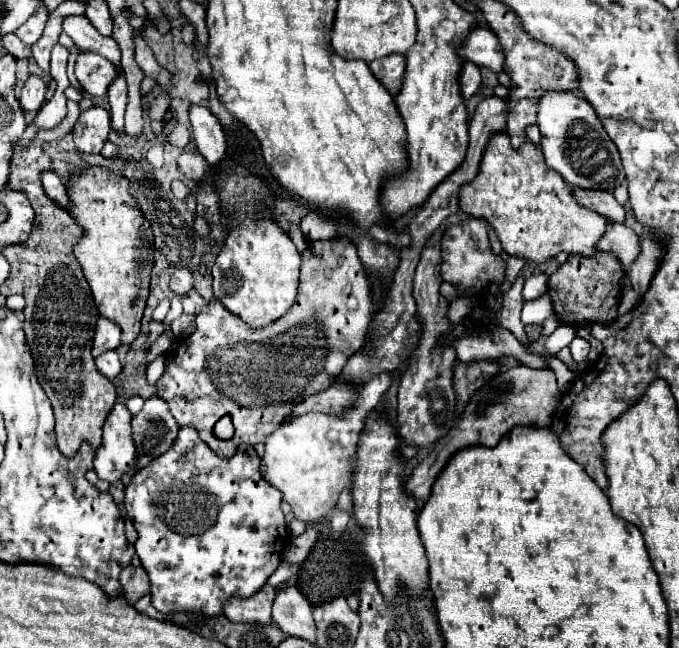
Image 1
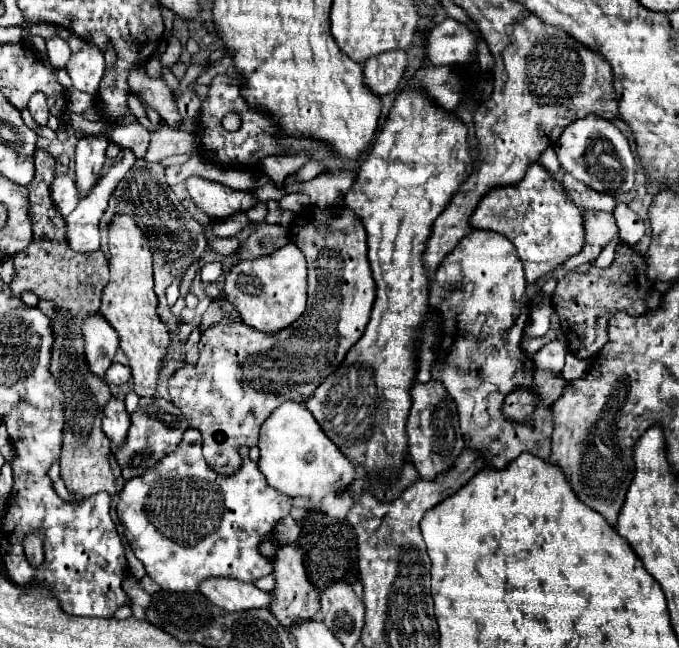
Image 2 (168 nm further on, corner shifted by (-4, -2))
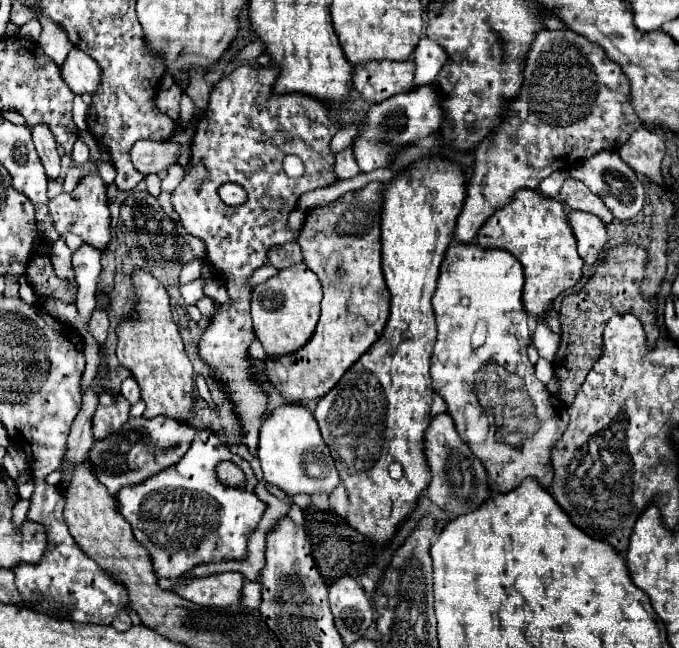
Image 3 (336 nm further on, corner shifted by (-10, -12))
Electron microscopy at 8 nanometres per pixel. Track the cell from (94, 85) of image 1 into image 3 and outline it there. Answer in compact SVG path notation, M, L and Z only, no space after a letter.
M73 48L61 66L61 76L65 84L75 94L93 94L101 84L101 68L91 56Z

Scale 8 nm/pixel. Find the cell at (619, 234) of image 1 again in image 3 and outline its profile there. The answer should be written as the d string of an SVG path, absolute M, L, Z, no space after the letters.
M569 210L567 218L569 218L569 224L577 238L579 256L585 260L585 264L593 266L597 262L599 254L605 250L605 244L609 240L607 226L593 214L585 214L585 212Z

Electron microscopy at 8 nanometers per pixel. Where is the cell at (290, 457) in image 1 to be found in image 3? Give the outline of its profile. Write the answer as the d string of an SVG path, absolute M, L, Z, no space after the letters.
M283 404L271 412L271 416L263 422L259 432L257 456L261 460L265 480L281 488L289 496L311 496L317 492L331 494L341 484L333 458L329 456L329 450L323 444L317 420L309 412L309 408L301 404Z

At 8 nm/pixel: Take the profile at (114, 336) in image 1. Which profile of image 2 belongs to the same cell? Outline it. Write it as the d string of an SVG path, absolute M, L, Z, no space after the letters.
M99 312L91 314L91 318L85 320L83 326L83 338L85 338L85 362L93 374L97 374L101 380L105 380L107 368L113 364L113 356L119 348L119 338L115 330L101 318Z

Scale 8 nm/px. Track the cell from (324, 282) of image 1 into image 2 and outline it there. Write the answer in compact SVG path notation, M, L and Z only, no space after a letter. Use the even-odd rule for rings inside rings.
M343 202L337 208L311 208L309 204L291 224L291 240L305 254L309 264L309 288L307 310L289 328L277 334L263 334L245 326L243 322L221 320L221 324L201 334L201 350L197 366L185 364L169 378L171 402L183 412L191 428L203 434L203 458L217 474L235 474L241 468L239 446L257 446L259 428L267 416L283 402L305 402L309 394L325 380L345 358L347 350L361 338L371 308L375 302L375 282L367 260L367 234L361 220L345 208ZM221 432L225 438L217 444L213 434Z

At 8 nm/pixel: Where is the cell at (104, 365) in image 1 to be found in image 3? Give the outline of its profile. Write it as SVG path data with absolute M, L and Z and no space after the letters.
M125 378L123 384L121 384L121 394L131 402L135 404L139 400L139 386L135 382L135 378Z

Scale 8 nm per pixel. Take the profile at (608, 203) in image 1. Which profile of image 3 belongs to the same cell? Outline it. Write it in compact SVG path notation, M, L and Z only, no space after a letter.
M567 178L559 196L557 196L567 208L571 210L583 210L589 214L599 216L605 224L609 224L613 220L611 210L603 204L603 200L599 200L599 196L595 196L587 186L583 186L579 180L575 178Z

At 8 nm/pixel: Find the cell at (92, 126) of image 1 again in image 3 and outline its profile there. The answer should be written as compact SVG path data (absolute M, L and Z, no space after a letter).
M97 172L87 174L81 178L79 186L71 194L61 194L49 200L49 214L53 218L53 228L65 236L65 234L77 234L83 238L83 242L95 246L95 248L105 248L111 240L111 216L107 208L107 184L101 180Z

